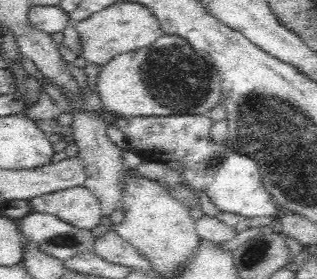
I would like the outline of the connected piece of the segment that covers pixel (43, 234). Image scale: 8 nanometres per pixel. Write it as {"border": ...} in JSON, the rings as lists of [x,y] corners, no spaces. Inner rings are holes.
{"border":[[[30,212],[18,221],[24,243],[35,243],[44,253],[66,261],[81,253],[94,253],[92,228],[80,228],[59,217]]]}

